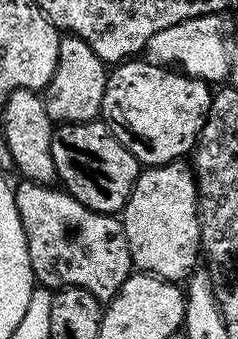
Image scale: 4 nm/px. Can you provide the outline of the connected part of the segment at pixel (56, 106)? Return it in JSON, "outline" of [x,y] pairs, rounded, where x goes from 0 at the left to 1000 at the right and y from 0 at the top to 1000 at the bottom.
{"outline":[[[269,103],[248,124],[239,201],[176,274],[181,310],[231,366],[336,366],[420,351],[424,301],[441,289],[454,192],[332,106]]]}

